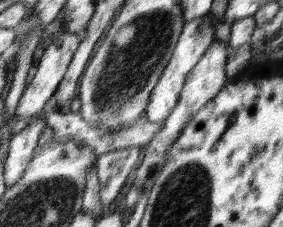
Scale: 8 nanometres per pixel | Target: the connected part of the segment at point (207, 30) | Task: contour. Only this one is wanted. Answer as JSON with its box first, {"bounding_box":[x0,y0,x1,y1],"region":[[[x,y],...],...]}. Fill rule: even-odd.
{"bounding_box":[147,17,215,123],"region":[[[207,17],[186,22],[186,25],[182,28],[182,35],[179,38],[178,45],[175,46],[174,55],[166,66],[165,72],[162,73],[158,85],[155,86],[150,106],[147,106],[147,120],[149,122],[157,123],[167,119],[167,116],[177,104],[181,89],[187,80],[187,75],[193,70],[197,62],[201,60],[201,56],[213,45],[213,40],[215,40],[213,24],[211,24],[211,20],[207,20]]]}

